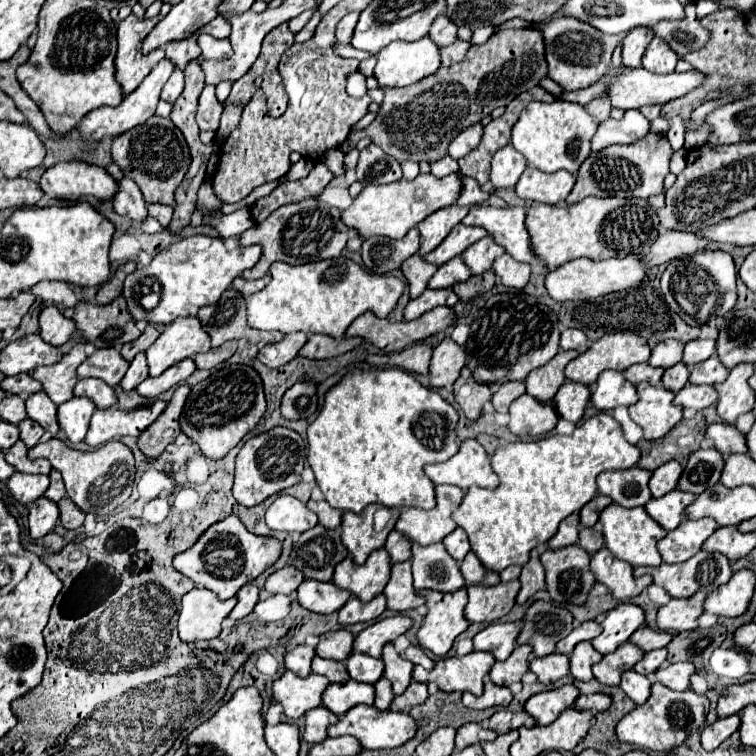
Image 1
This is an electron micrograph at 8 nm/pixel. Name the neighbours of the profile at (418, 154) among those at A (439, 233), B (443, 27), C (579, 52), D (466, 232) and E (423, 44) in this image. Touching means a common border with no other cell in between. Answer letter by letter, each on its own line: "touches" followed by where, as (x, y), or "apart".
A: apart
B: touches (448, 44)
C: touches (544, 48)
D: apart
E: touches (419, 79)

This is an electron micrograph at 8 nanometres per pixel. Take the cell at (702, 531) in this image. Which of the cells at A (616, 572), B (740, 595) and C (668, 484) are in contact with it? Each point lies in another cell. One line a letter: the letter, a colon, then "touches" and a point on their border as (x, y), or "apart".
A: apart
B: apart
C: apart

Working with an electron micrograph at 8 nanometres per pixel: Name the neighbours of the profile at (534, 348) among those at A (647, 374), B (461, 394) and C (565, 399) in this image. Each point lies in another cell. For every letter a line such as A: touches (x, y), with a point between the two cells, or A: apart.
A: apart
B: touches (478, 380)
C: apart

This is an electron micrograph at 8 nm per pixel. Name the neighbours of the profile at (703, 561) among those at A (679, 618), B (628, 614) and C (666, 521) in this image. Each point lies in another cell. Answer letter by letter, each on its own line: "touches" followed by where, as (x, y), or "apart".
A: touches (690, 595)
B: apart
C: apart

